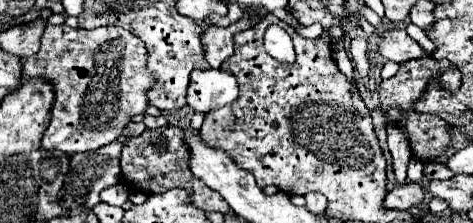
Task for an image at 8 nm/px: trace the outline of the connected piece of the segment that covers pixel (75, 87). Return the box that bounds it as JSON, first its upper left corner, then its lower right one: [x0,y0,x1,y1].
[23,26,155,154]

